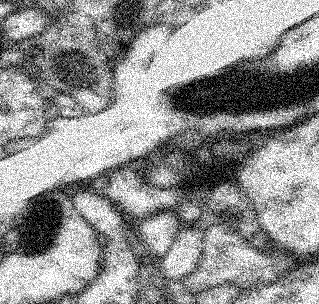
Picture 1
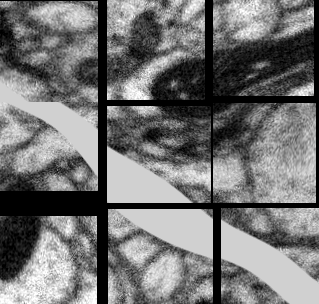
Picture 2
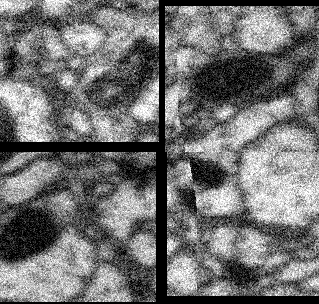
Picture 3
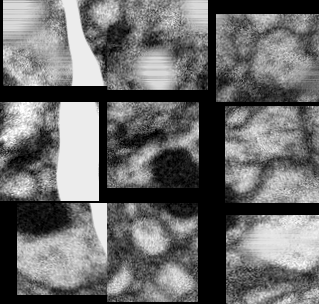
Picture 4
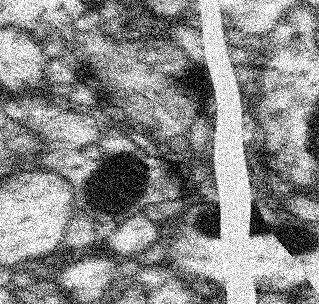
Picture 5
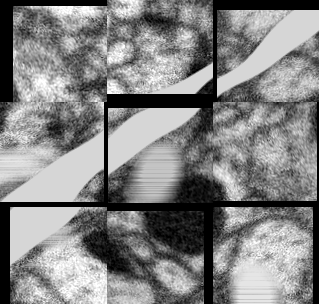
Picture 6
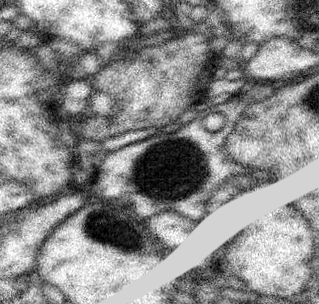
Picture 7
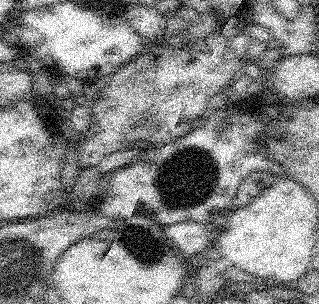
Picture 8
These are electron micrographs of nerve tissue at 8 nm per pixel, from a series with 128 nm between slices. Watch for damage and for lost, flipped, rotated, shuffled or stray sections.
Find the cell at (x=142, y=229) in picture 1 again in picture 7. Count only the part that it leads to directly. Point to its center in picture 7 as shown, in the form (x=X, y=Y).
(x=168, y=228)

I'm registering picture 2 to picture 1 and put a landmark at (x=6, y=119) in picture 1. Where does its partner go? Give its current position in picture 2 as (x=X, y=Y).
(x=5, y=130)

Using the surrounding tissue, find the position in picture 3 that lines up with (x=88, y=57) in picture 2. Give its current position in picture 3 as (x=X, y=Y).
(x=85, y=75)

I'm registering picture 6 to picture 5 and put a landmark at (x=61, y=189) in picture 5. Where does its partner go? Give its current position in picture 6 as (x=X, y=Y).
(x=247, y=227)

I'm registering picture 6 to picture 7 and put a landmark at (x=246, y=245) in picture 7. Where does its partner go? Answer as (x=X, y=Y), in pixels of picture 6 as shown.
(x=246, y=258)

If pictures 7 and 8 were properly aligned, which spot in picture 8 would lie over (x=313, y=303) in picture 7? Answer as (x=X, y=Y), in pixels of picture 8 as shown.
(x=311, y=283)

